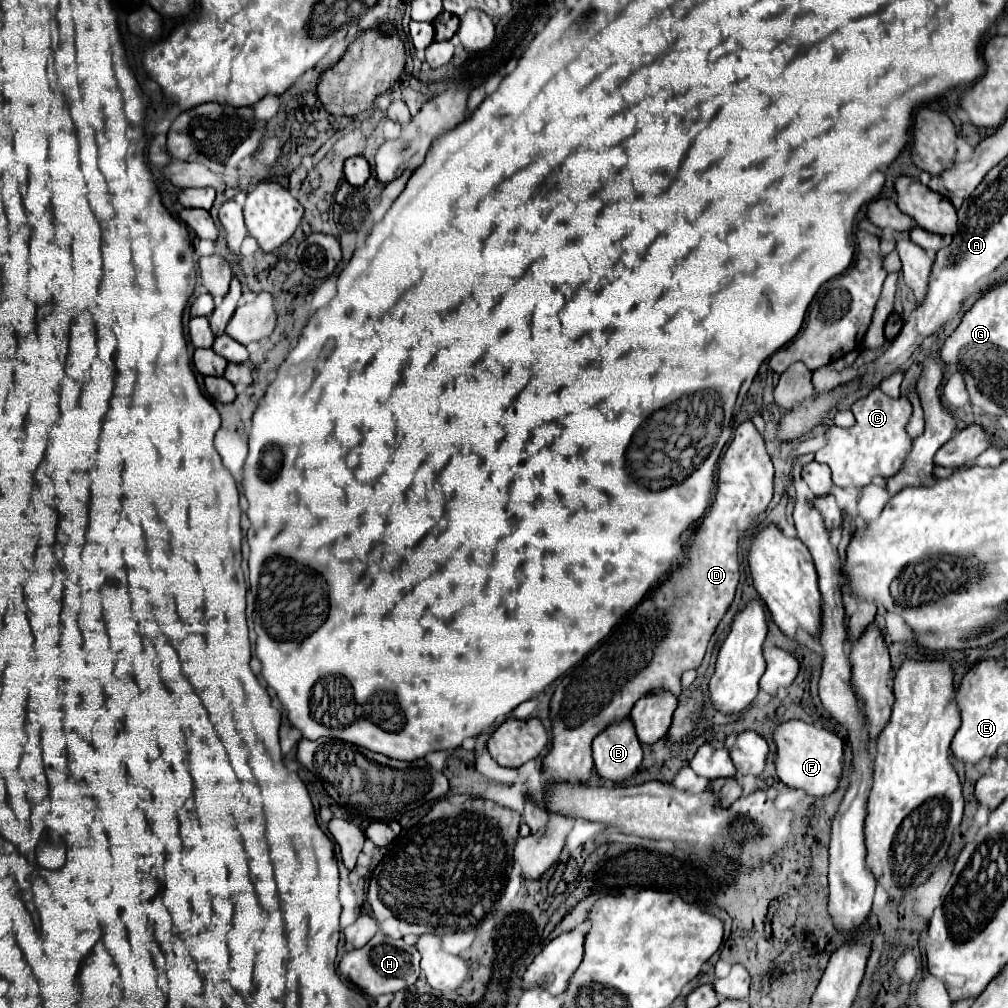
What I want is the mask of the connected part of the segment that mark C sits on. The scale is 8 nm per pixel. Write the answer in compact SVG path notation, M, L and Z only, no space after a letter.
M873 389L867 397L861 397L853 403L853 415L857 423L851 429L839 429L831 425L825 431L827 443L815 453L817 463L829 465L833 473L833 483L837 487L865 487L873 477L893 477L911 449L911 437L905 431L905 425L911 417L911 403L905 397L893 399L881 389Z

